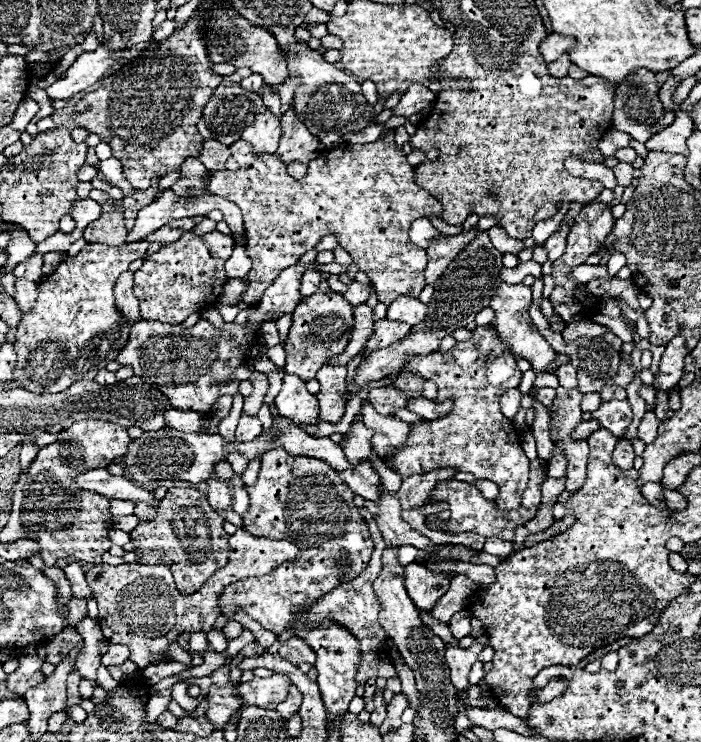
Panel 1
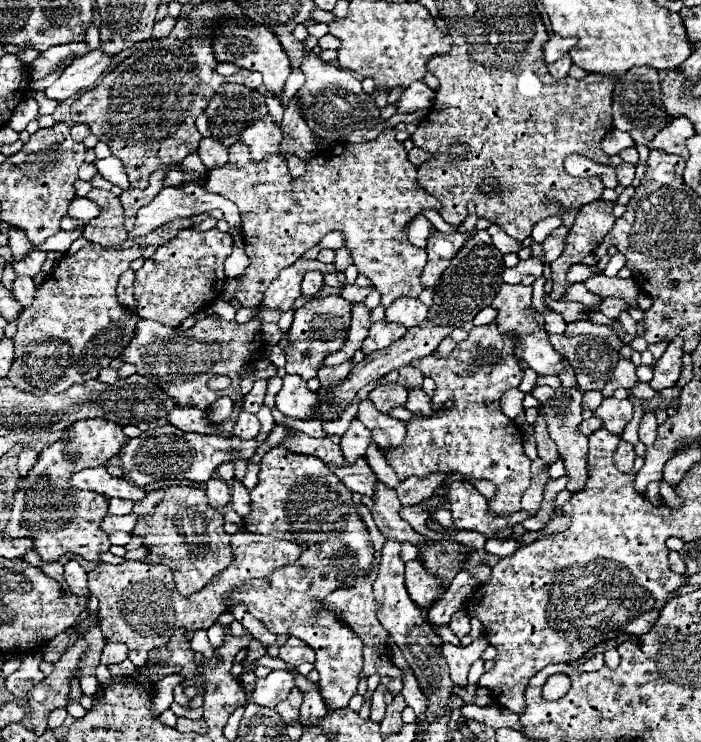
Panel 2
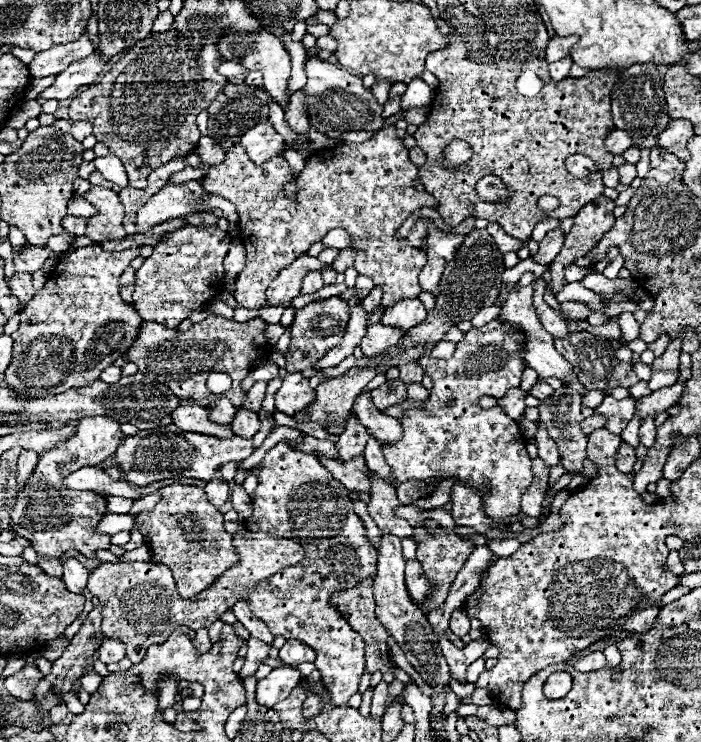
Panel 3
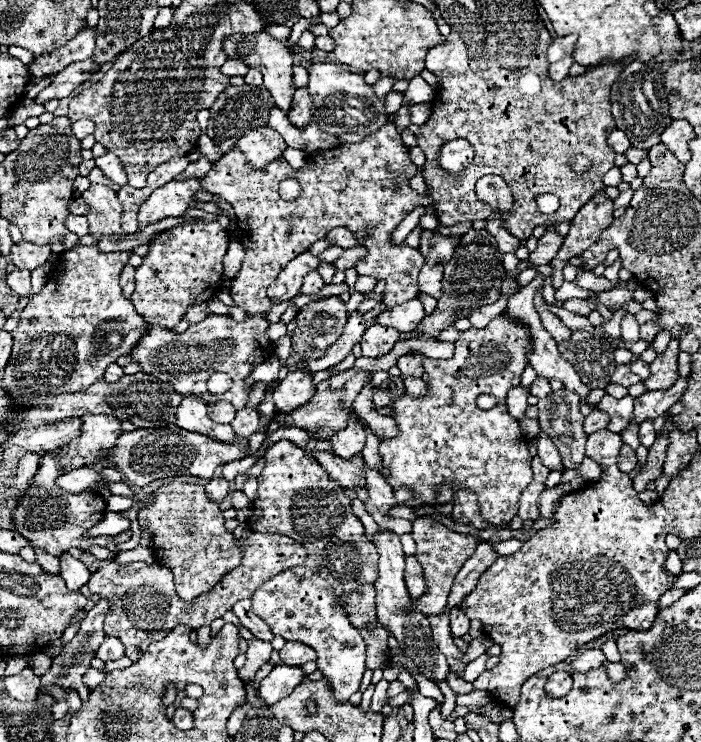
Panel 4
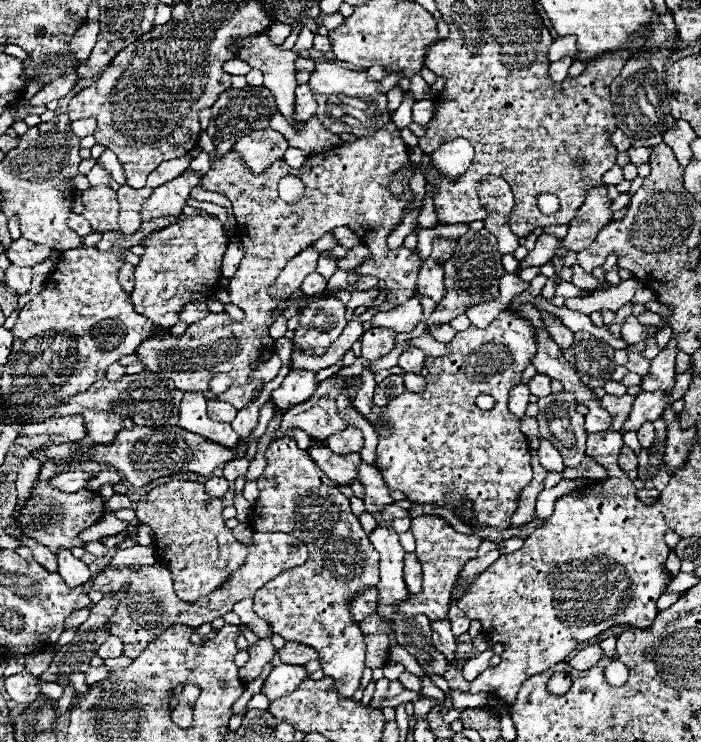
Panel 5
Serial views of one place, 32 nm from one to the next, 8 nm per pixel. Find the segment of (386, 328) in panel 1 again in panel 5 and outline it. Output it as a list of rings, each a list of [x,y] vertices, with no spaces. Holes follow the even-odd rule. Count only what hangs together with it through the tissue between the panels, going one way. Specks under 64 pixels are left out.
[[[370,328],[368,332],[362,334],[362,354],[360,358],[374,362],[386,356],[394,348],[394,338],[392,332],[384,332],[384,328]]]

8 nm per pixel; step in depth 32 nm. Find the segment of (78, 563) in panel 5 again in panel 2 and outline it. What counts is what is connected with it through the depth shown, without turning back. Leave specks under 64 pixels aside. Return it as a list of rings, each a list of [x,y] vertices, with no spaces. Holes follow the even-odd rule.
[[[70,560],[64,566],[64,578],[66,578],[66,584],[68,584],[72,594],[78,594],[78,596],[86,596],[88,594],[88,588],[86,588],[86,570],[76,560]]]

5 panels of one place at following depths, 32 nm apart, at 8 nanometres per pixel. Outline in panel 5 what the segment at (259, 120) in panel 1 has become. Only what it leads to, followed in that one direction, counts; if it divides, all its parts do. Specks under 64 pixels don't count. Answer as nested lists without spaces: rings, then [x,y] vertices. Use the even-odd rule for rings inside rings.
[[[256,130],[250,132],[248,136],[240,138],[232,150],[240,154],[242,162],[246,164],[246,168],[252,174],[262,174],[266,172],[276,160],[280,160],[284,156],[284,152],[288,150],[288,142],[284,140],[284,136],[276,130]]]

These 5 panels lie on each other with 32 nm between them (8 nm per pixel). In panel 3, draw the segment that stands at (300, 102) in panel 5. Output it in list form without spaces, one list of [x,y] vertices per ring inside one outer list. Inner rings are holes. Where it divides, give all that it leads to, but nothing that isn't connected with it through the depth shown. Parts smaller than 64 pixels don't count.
[[[302,90],[292,94],[290,106],[286,110],[286,120],[288,120],[290,128],[294,128],[296,132],[300,132],[300,134],[308,132],[308,126],[310,126],[310,120],[308,120],[308,100],[306,100],[306,94]]]

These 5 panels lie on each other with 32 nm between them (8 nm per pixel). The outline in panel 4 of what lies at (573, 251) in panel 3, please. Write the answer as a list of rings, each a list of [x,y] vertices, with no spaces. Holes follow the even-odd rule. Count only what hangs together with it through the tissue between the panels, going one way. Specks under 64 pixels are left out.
[[[604,190],[596,192],[574,216],[570,232],[564,236],[562,248],[558,250],[556,258],[550,262],[554,268],[552,274],[552,284],[554,288],[560,288],[564,278],[562,278],[562,268],[566,266],[566,260],[570,256],[578,256],[580,252],[588,250],[598,238],[608,224],[614,222],[612,216],[612,200],[606,196]]]

